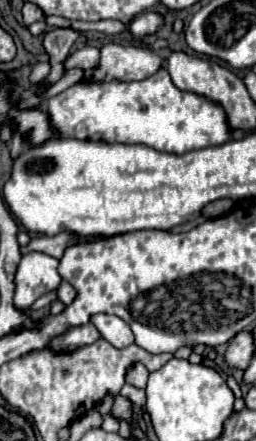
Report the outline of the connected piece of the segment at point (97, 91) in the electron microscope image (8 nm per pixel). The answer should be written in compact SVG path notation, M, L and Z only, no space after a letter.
M159 69L145 81L131 83L77 83L67 91L47 101L51 125L57 127L59 137L91 139L105 143L147 145L165 153L187 153L221 145L231 139L231 131L221 107L207 99L181 91L173 85L167 69Z

